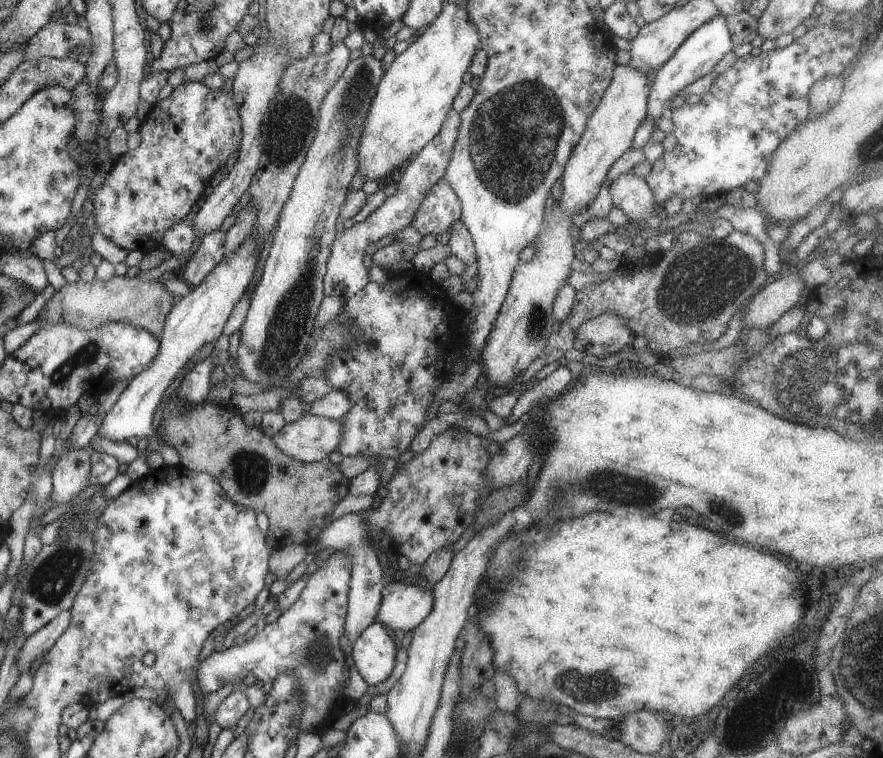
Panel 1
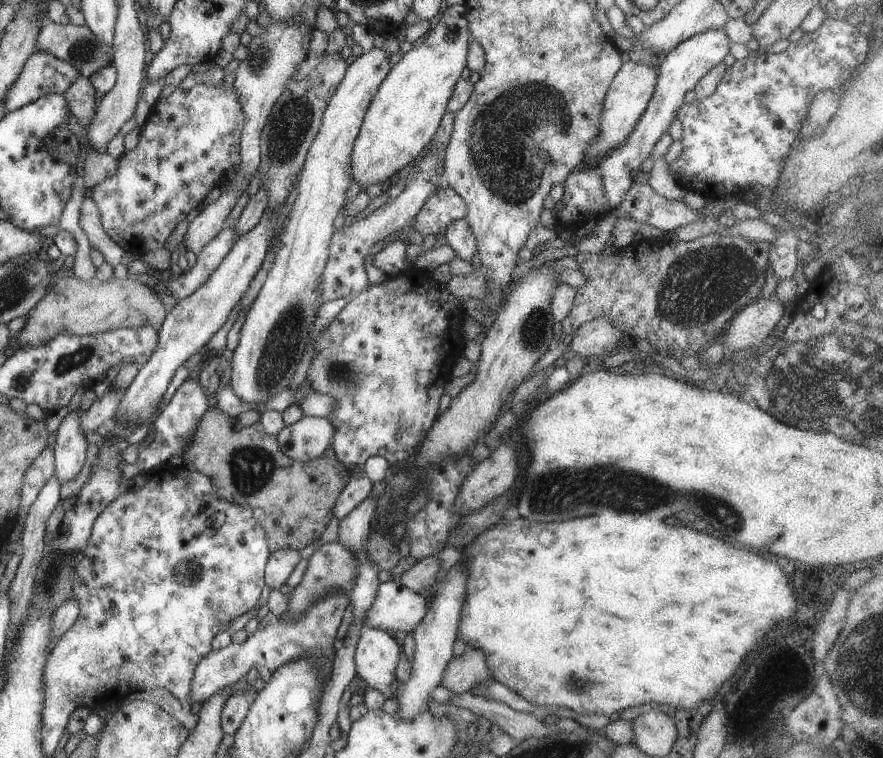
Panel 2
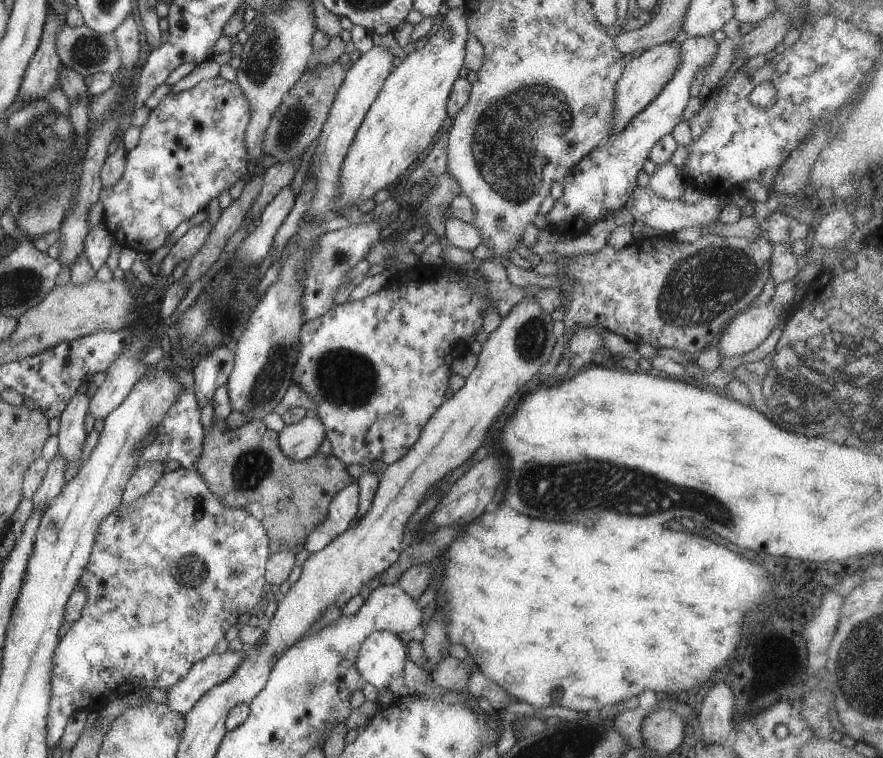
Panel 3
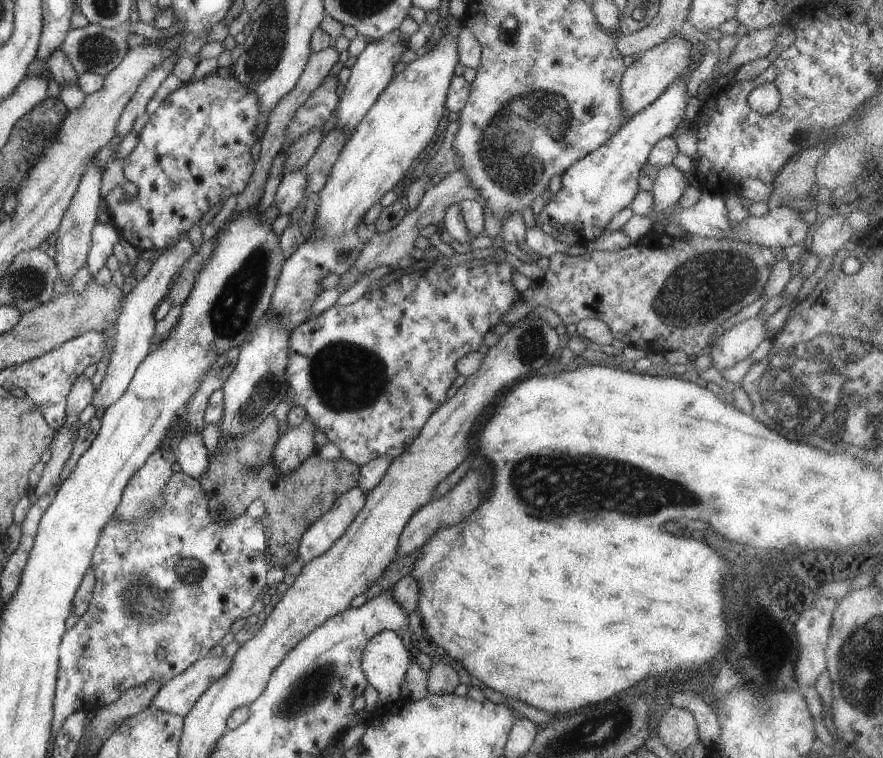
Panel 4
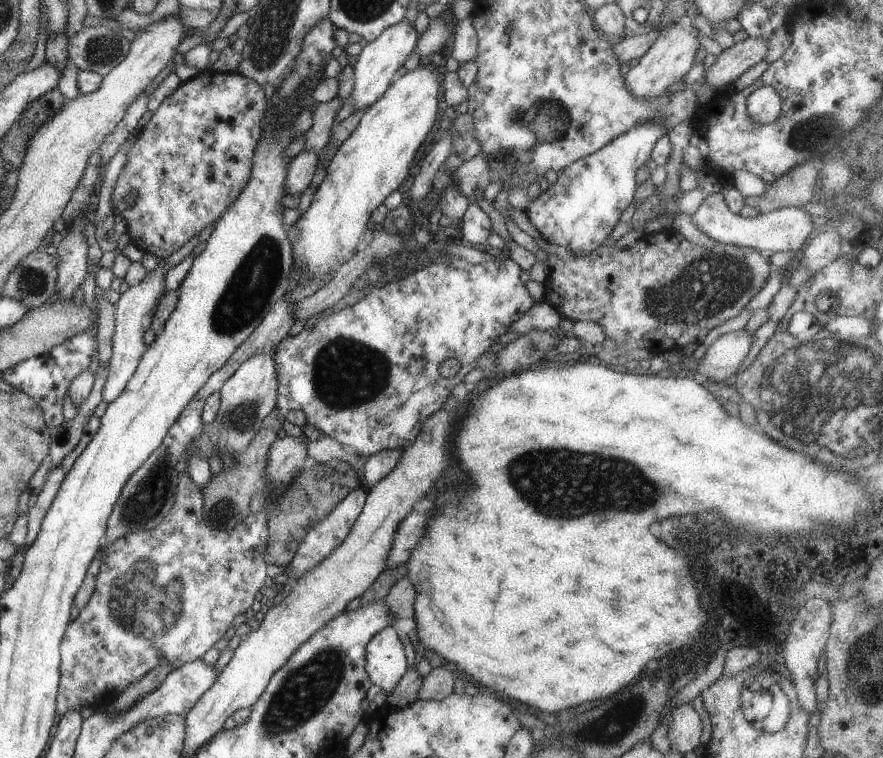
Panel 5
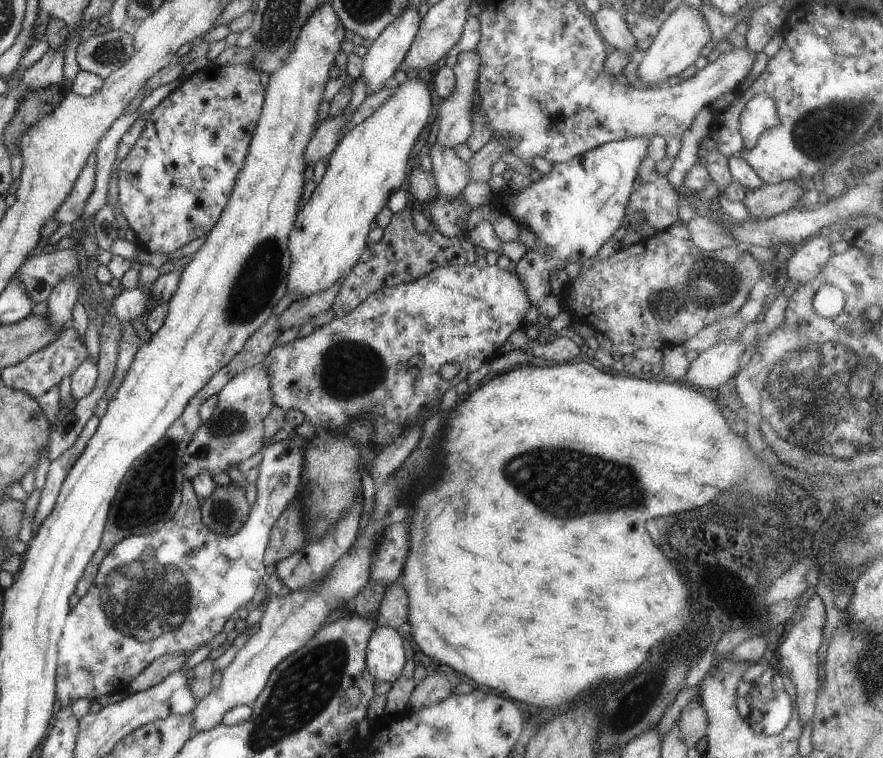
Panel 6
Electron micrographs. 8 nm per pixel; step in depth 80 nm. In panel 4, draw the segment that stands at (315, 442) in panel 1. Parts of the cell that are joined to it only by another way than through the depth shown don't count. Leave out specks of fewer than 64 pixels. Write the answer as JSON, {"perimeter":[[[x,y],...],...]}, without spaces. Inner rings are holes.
{"perimeter":[[[305,419],[299,426],[287,429],[279,436],[272,450],[276,470],[283,475],[294,471],[315,450],[313,443],[314,424]]]}

